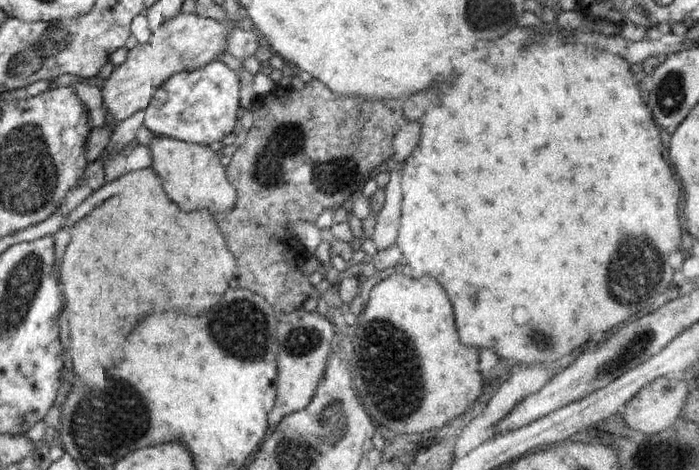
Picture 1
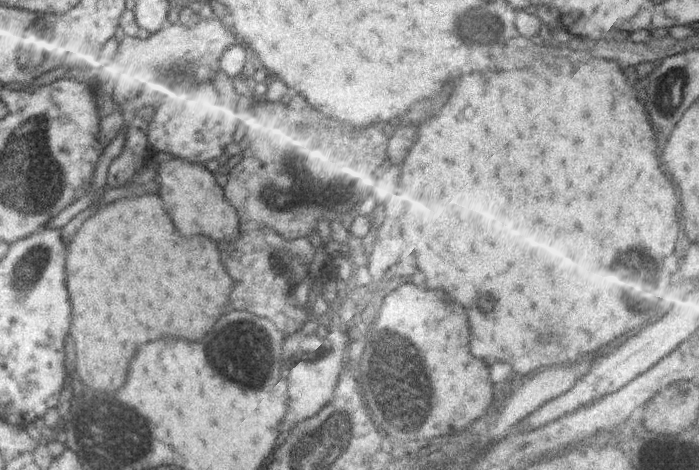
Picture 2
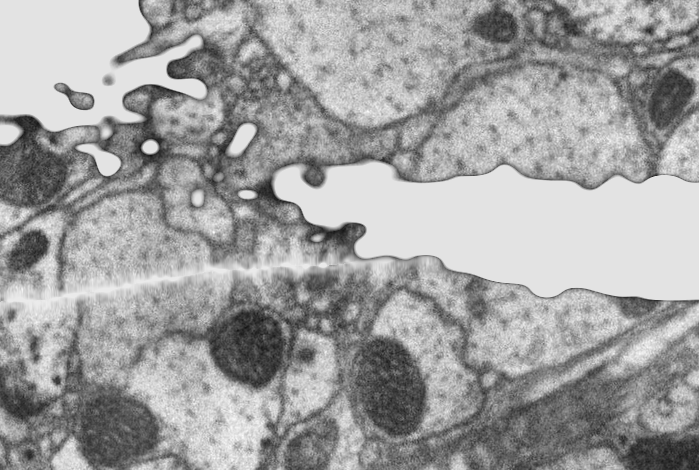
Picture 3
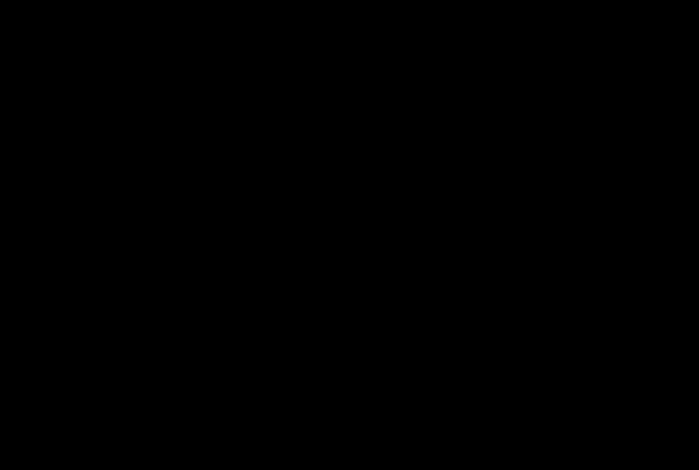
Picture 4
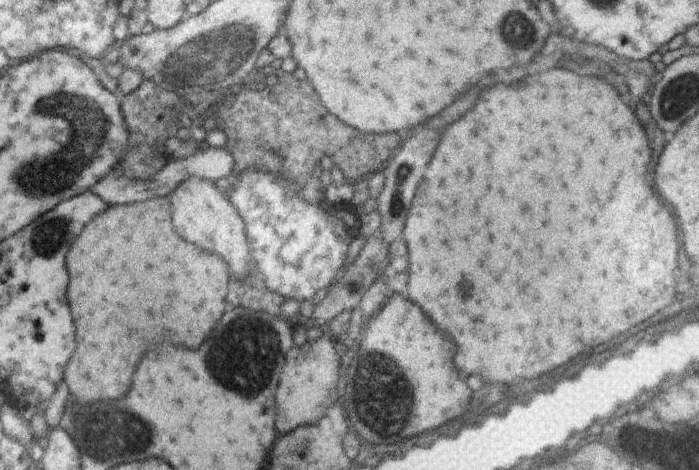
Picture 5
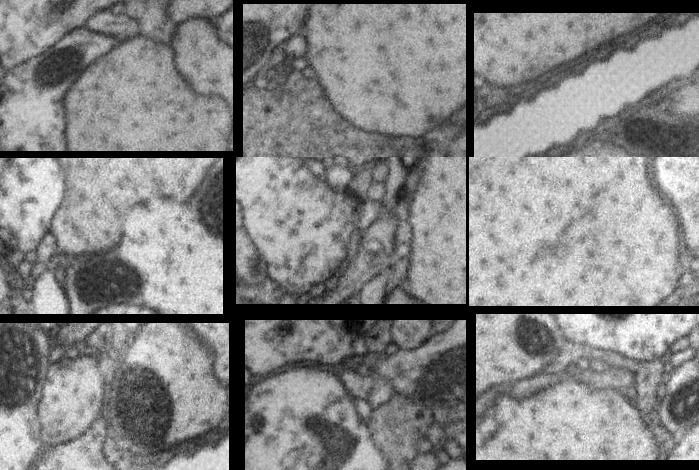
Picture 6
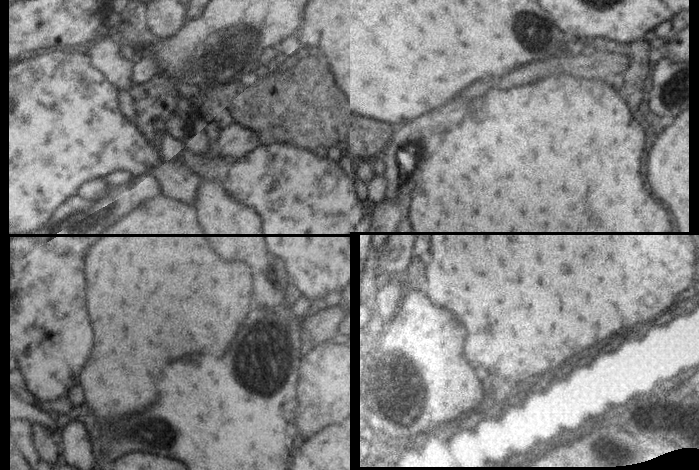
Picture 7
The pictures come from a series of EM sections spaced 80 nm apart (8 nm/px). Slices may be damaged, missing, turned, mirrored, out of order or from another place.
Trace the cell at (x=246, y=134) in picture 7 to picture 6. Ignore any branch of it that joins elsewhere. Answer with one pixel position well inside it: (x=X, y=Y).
(x=205, y=1)

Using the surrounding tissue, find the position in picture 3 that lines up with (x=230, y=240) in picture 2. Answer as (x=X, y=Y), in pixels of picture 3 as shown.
(x=222, y=231)

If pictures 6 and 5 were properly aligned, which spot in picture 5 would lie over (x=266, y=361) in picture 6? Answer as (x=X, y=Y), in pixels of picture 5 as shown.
(x=21, y=42)

